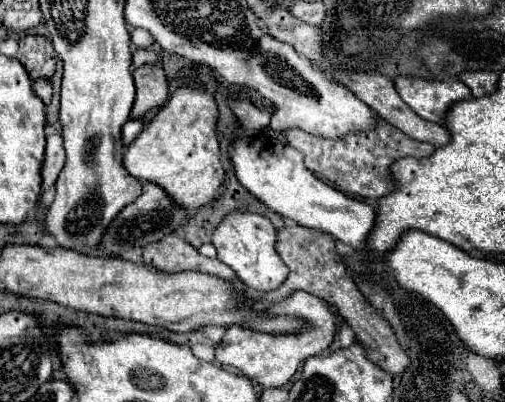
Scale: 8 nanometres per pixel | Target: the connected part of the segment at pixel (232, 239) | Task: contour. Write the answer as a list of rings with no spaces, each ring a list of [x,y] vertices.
[[[230,211],[212,233],[212,245],[218,251],[218,259],[228,267],[232,267],[234,273],[240,277],[240,281],[250,291],[256,293],[274,291],[288,277],[288,267],[276,253],[274,243],[276,243],[276,229],[270,223],[270,219],[248,211]]]

